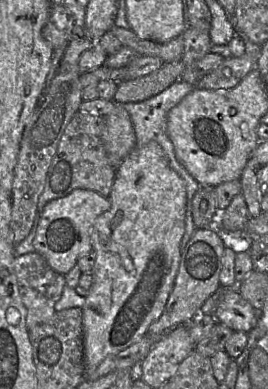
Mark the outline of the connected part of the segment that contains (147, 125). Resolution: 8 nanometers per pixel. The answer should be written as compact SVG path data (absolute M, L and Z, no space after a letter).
M178 80L171 84L168 88L158 93L157 95L141 102L128 102L122 105L128 112L133 124L136 147L142 147L150 141L157 142L163 149L169 165L176 171L185 183L186 188L186 212L185 212L185 232L180 242L181 250L185 248L190 238L197 228L194 225L192 217L192 200L193 196L199 188L199 183L190 175L184 166L177 160L174 146L167 135L167 117L168 112L176 106L187 94L189 94L196 85L189 84L184 80Z

